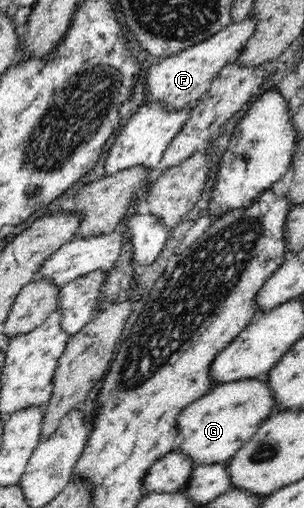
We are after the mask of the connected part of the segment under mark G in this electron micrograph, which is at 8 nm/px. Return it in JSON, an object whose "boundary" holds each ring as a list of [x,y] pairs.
{"boundary":[[[266,376],[239,379],[229,383],[214,383],[209,393],[190,403],[177,418],[177,448],[188,455],[195,465],[227,462],[275,412],[275,398]]]}

